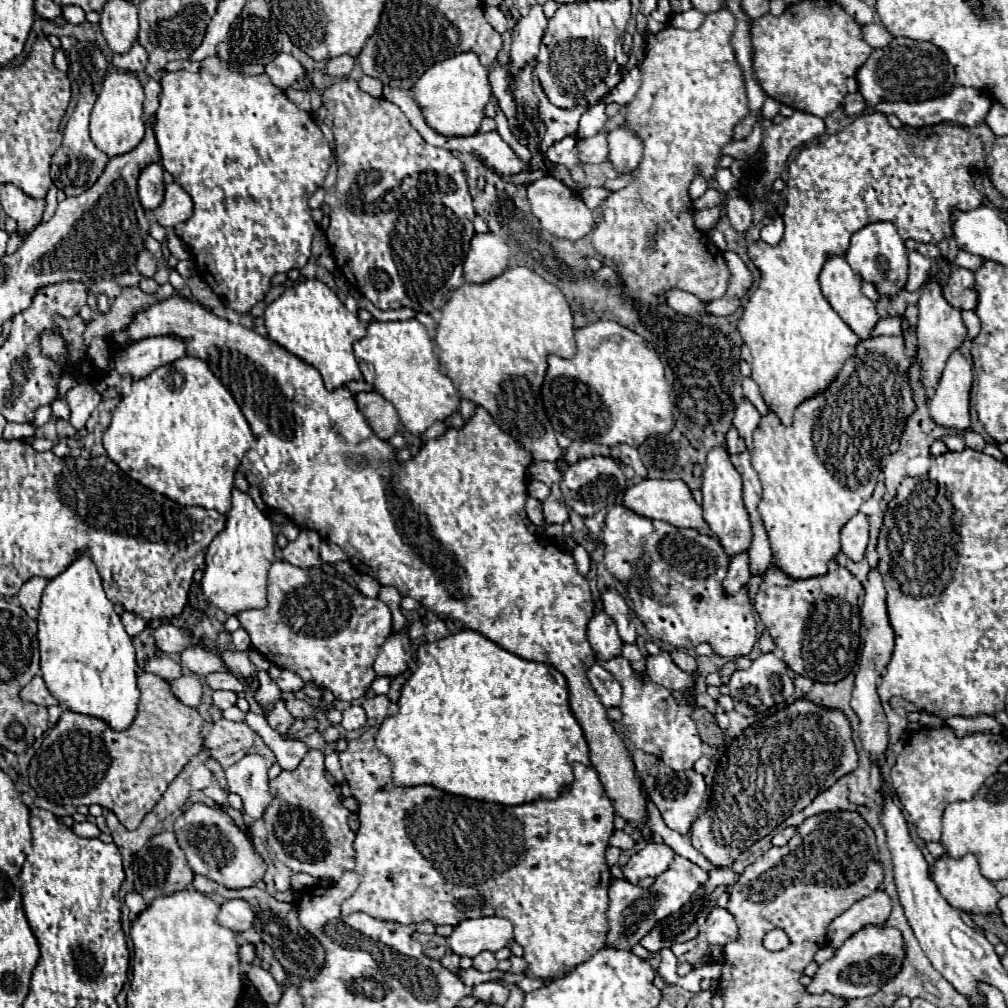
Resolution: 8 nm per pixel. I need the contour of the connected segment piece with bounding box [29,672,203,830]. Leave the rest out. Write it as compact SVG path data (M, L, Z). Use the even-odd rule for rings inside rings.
M139 672L139 690L141 690L141 700L139 700L137 716L133 724L123 732L111 730L103 720L93 716L85 716L69 710L61 714L55 730L51 730L45 736L41 748L35 752L29 764L29 784L33 786L37 796L47 798L49 802L61 806L99 804L115 812L119 822L127 830L135 830L141 824L145 814L151 812L153 806L161 800L171 780L183 770L183 766L191 760L191 756L195 756L203 748L201 746L203 720L195 708L185 706L181 700L173 696L169 682L165 682L155 674Z

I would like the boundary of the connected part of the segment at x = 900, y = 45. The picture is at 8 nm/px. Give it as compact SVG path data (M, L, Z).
M893 38L889 46L871 52L867 62L861 66L857 80L859 92L869 106L897 100L923 102L931 98L941 98L953 90L955 68L953 64L949 64L943 52L939 56L939 48L931 42L921 44L911 38Z

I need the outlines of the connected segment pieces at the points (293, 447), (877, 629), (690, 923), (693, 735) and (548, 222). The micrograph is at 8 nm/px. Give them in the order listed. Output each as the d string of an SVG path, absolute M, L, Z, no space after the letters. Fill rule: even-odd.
M173 294L167 300L155 302L149 308L139 310L123 330L127 332L127 340L131 344L137 342L137 340L143 340L143 338L151 338L151 336L177 336L177 338L181 338L185 342L187 356L197 356L197 358L201 358L201 360L205 360L209 364L209 368L215 372L215 376L221 380L221 384L231 392L231 396L239 404L245 420L251 426L251 432L255 434L253 448L241 460L241 472L245 474L245 478L247 478L247 482L251 486L259 488L263 502L271 510L277 510L277 512L285 514L299 528L309 528L309 530L319 532L321 536L327 536L327 540L331 540L333 544L337 544L349 556L349 562L353 564L353 568L357 572L371 574L373 578L377 578L377 582L381 586L395 586L401 596L411 596L421 606L425 606L427 610L435 612L441 620L451 620L457 628L475 630L475 632L487 636L489 640L493 640L497 646L501 646L501 648L505 648L505 650L509 650L509 652L513 652L513 654L517 654L517 656L521 656L525 660L543 662L543 664L549 664L555 670L559 670L567 678L571 710L573 710L577 722L581 724L581 728L585 732L589 750L593 750L591 764L597 770L599 780L603 782L605 792L607 792L607 796L613 802L615 812L619 816L623 816L629 824L633 824L633 826L637 826L637 828L643 830L643 826L641 826L641 806L645 806L645 798L641 798L641 786L639 786L641 782L637 778L631 754L625 748L625 744L621 742L621 738L615 734L615 730L613 730L613 726L611 726L611 722L607 718L607 708L599 702L595 690L591 688L591 684L587 680L587 668L595 662L595 654L593 654L593 650L589 646L589 640L587 640L587 624L593 618L593 608L595 608L593 606L593 598L591 598L591 590L589 590L589 582L587 582L585 576L581 576L577 572L573 556L559 542L555 542L549 536L531 534L527 530L527 526L525 526L525 500L527 500L527 482L529 480L527 480L525 470L527 470L529 462L533 460L533 456L527 450L521 450L521 446L517 446L517 442L513 438L509 438L509 434L505 434L493 422L493 418L489 416L489 412L485 408L479 406L477 412L475 412L475 416L469 422L465 422L465 426L461 430L449 428L445 432L445 436L441 436L437 440L427 440L415 458L407 460L405 464L397 464L395 462L395 450L391 448L389 442L385 442L385 440L381 440L381 438L377 438L373 434L373 430L369 428L365 416L359 412L353 394L347 388L337 388L337 390L329 392L323 386L321 374L313 366L309 366L307 362L303 362L295 354L287 352L277 342L259 336L255 330L245 328L241 324L233 324L233 322L229 322L225 318L215 316L211 310L203 308L195 300L189 300L185 296L179 296L179 294Z
M871 568L869 574L867 574L865 594L867 596L865 596L863 606L861 606L861 622L865 626L865 642L863 642L863 654L861 654L859 672L855 676L851 708L859 716L859 738L863 742L865 752L869 754L871 762L881 768L885 764L885 752L887 752L887 744L889 744L889 726L887 726L887 718L885 718L883 708L881 708L881 700L877 696L877 680L879 680L881 672L885 670L885 666L891 660L893 646L895 646L895 632L893 632L891 624L889 624L883 578L881 578L877 568Z
M731 868L709 870L709 880L705 884L701 884L701 888L693 894L693 898L677 914L671 914L669 918L657 922L657 926L641 940L641 946L645 946L649 952L659 952L661 948L671 948L677 942L689 942L689 940L693 940L699 934L699 928L705 924L705 918L707 918L709 910L717 904L717 898L725 890L729 890L729 886L735 884L735 880L737 880L737 876L735 876L735 872Z
M615 656L611 660L597 660L597 664L601 664L605 670L609 670L613 674L613 678L623 686L623 698L621 698L621 712L623 712L623 734L643 752L653 754L657 758L661 758L667 766L671 766L673 770L691 770L693 764L703 756L703 742L697 734L695 722L691 720L691 712L693 712L693 700L683 706L679 704L673 694L669 690L665 690L663 686L653 684L647 676L639 678L631 664L623 658L623 656Z
M543 176L535 182L529 182L527 184L527 202L529 202L531 214L541 222L541 228L547 230L555 238L579 240L593 230L593 214L581 200L579 192L567 188L561 180L553 178L553 176Z

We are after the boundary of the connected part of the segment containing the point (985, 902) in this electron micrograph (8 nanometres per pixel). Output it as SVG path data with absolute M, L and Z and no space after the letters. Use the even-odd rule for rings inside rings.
M967 854L961 860L953 860L949 856L943 856L935 862L933 868L933 880L941 892L941 896L957 910L961 912L969 912L969 914L999 914L997 902L1001 898L999 890L993 886L991 880L987 880L981 870L979 870L979 862L973 854Z

